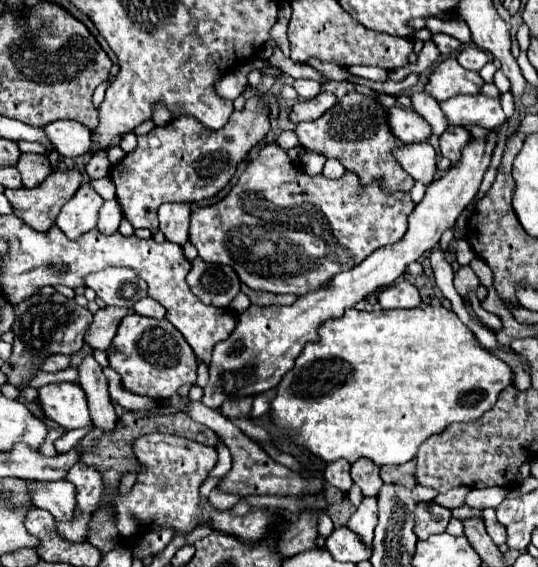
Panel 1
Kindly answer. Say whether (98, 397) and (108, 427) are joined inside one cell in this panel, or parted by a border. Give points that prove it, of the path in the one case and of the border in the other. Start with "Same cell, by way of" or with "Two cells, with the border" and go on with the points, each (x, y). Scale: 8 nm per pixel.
Same cell, by way of (106, 412)

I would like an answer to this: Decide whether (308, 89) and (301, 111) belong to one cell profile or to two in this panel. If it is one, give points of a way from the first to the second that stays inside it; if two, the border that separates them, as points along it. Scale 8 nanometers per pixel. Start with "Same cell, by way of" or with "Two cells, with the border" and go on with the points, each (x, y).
Two cells, with the border (299, 99), (312, 100), (312, 98), (317, 98), (321, 94), (321, 92)

